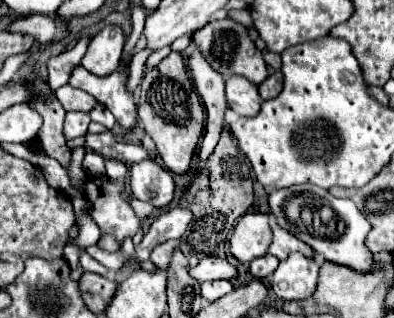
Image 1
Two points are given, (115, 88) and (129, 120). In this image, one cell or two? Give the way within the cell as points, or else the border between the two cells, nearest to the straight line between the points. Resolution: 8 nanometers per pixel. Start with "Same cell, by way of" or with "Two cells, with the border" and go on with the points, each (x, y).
Same cell, by way of (126, 117)

